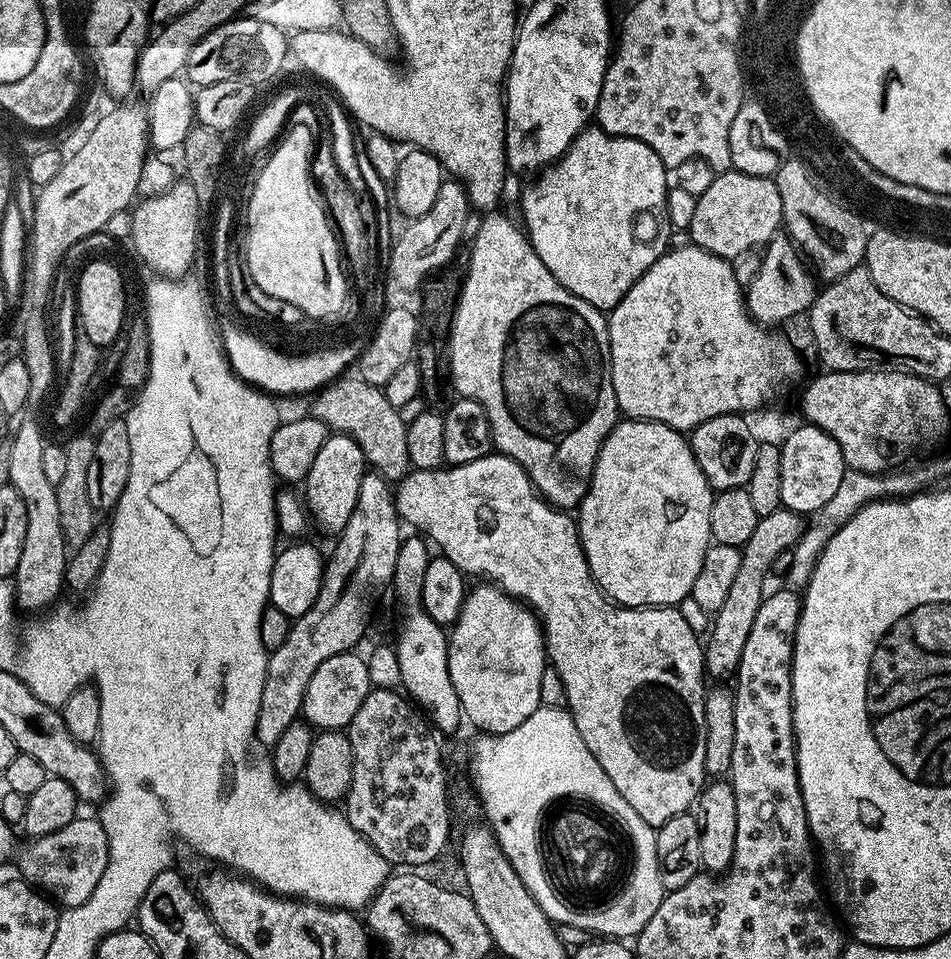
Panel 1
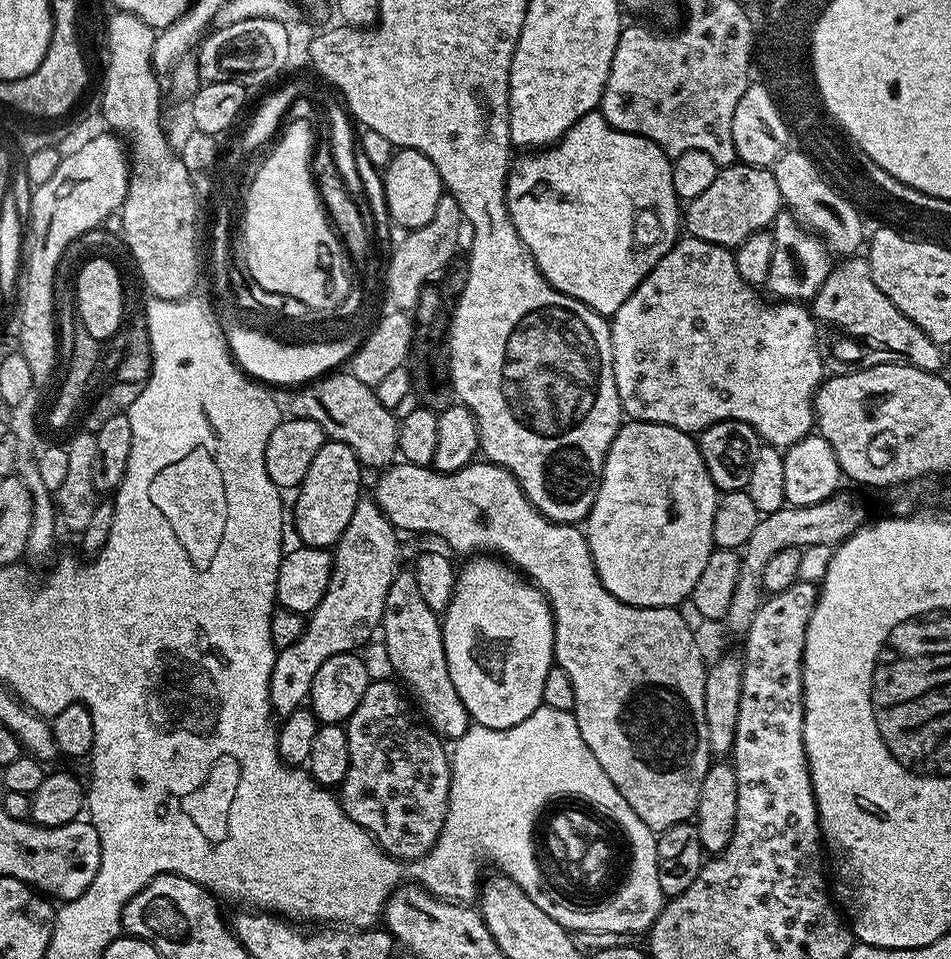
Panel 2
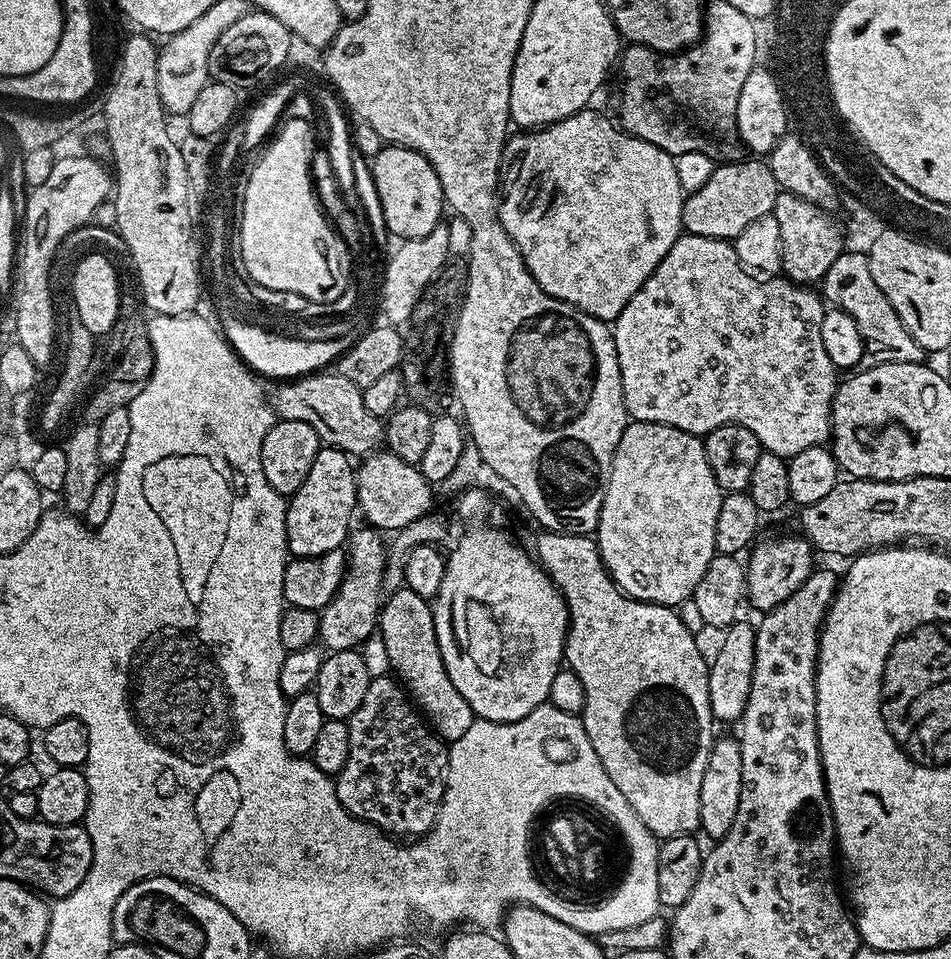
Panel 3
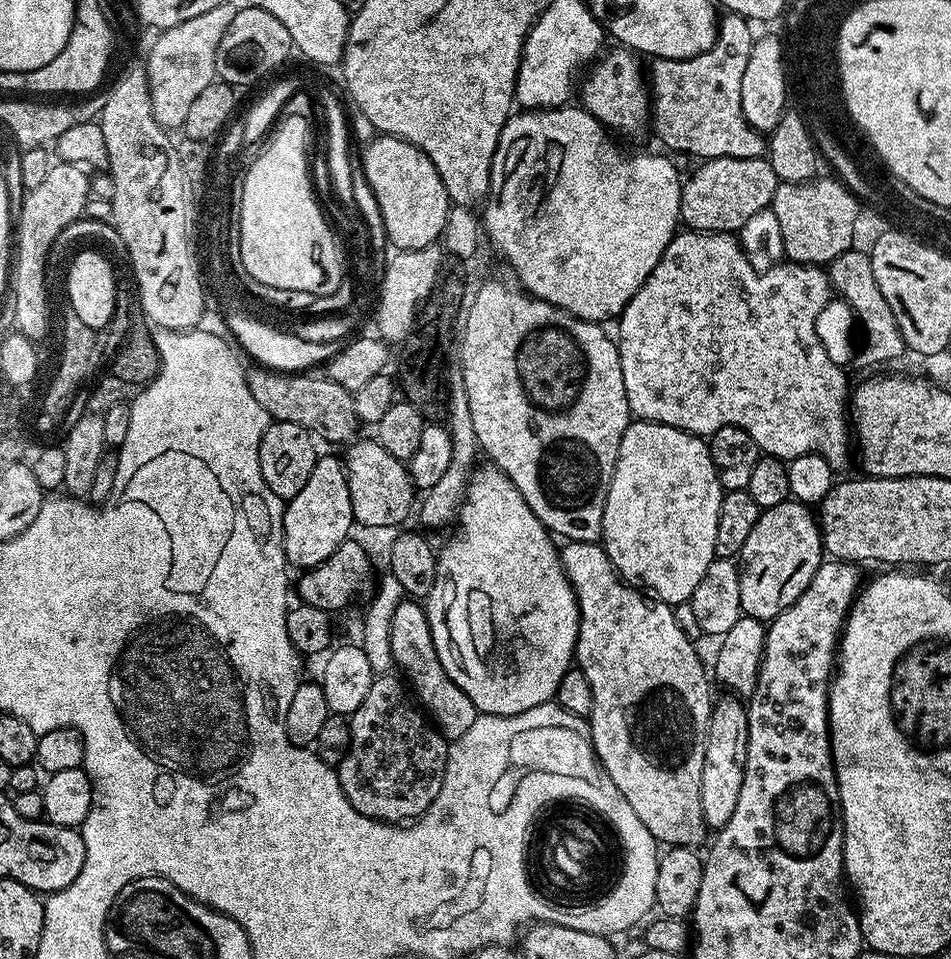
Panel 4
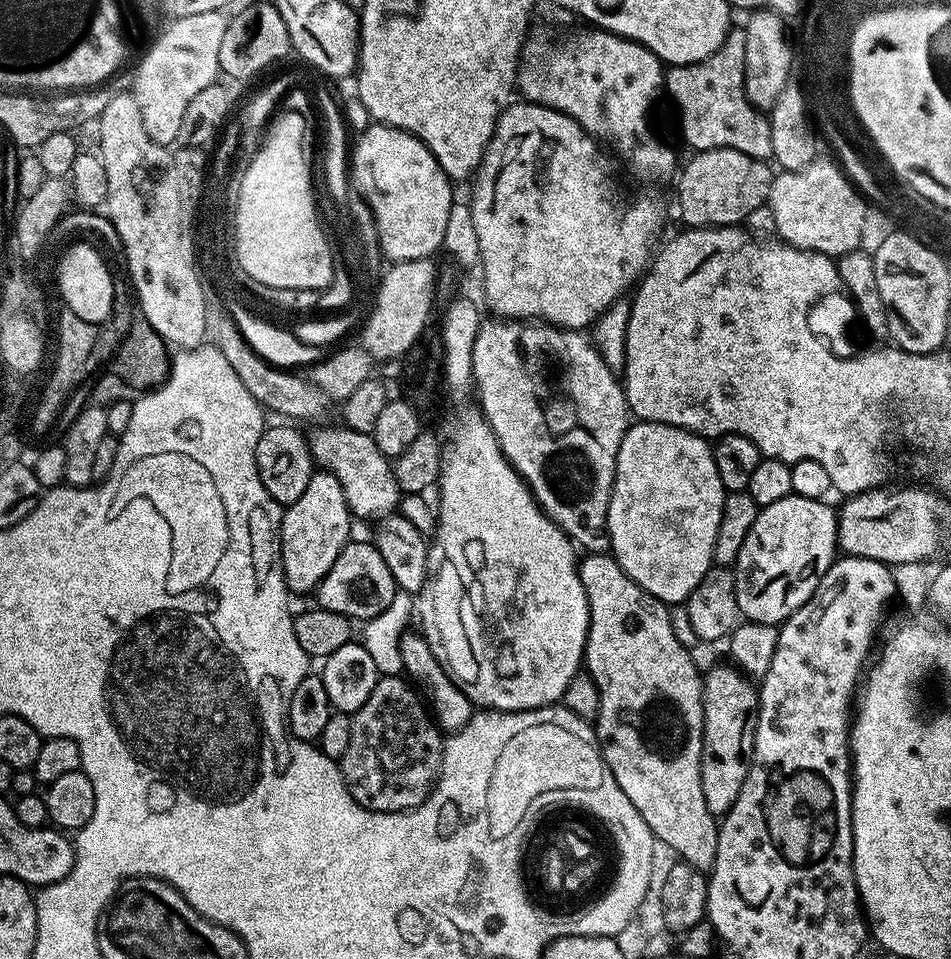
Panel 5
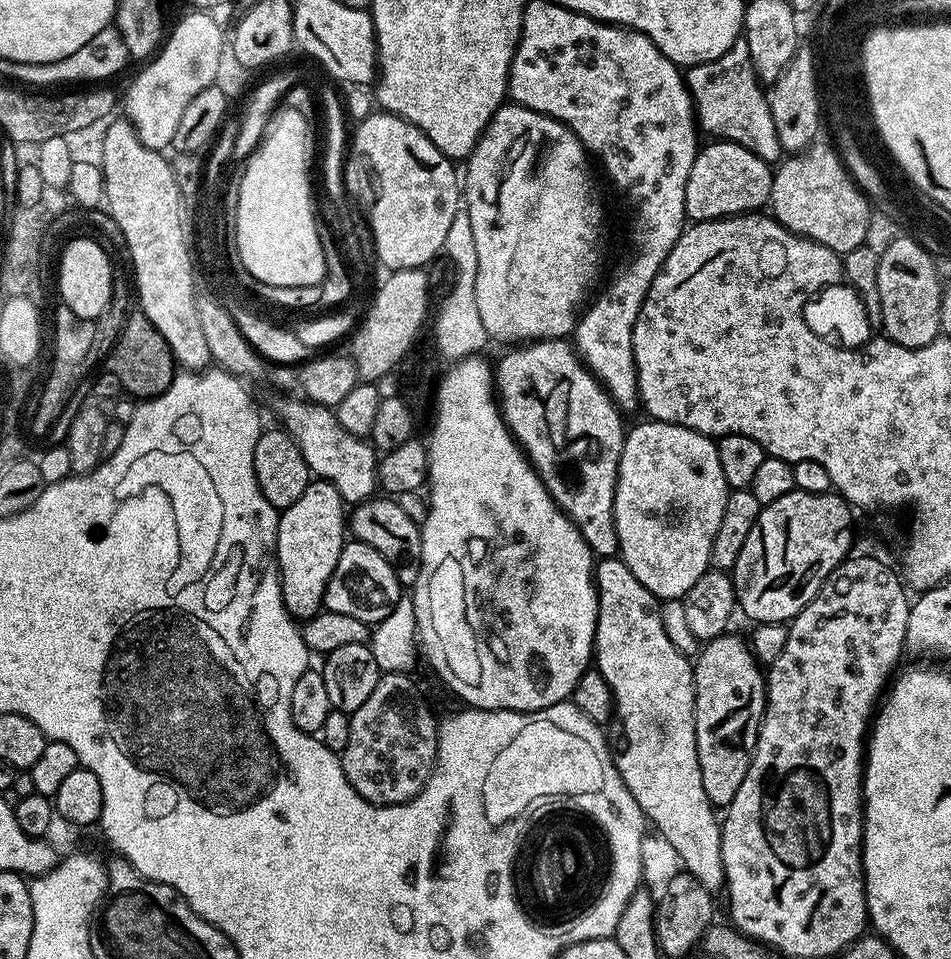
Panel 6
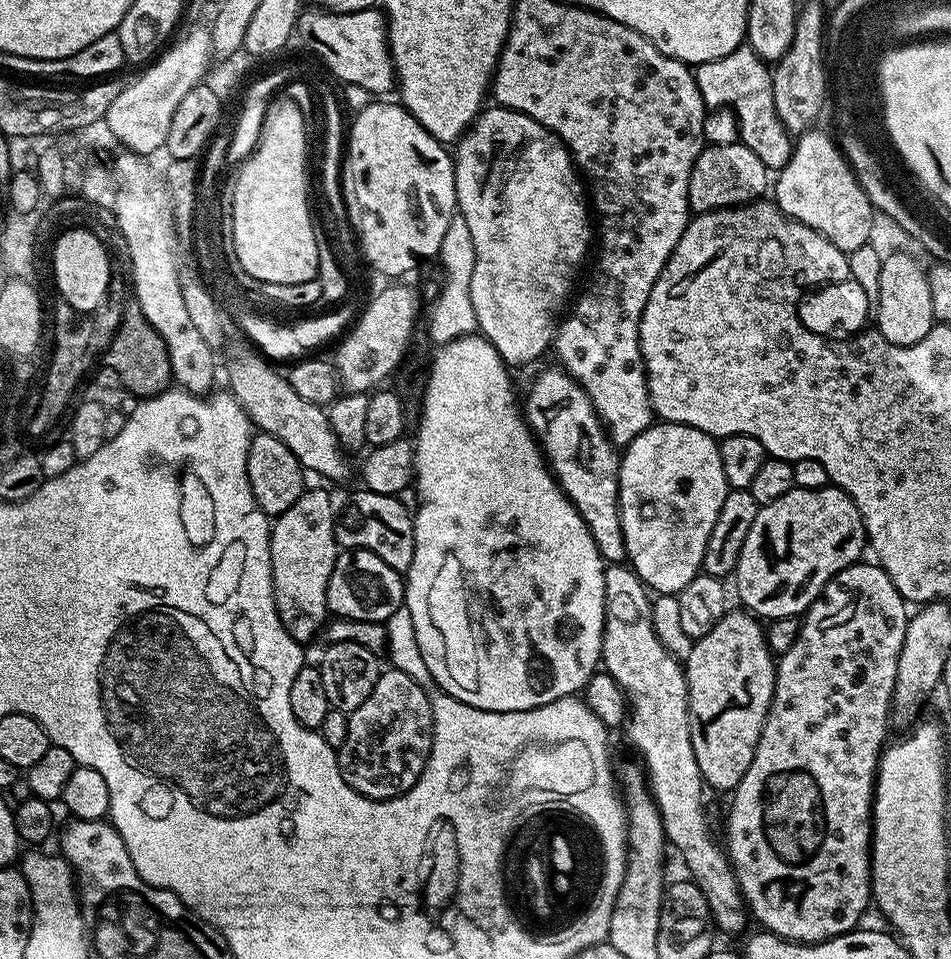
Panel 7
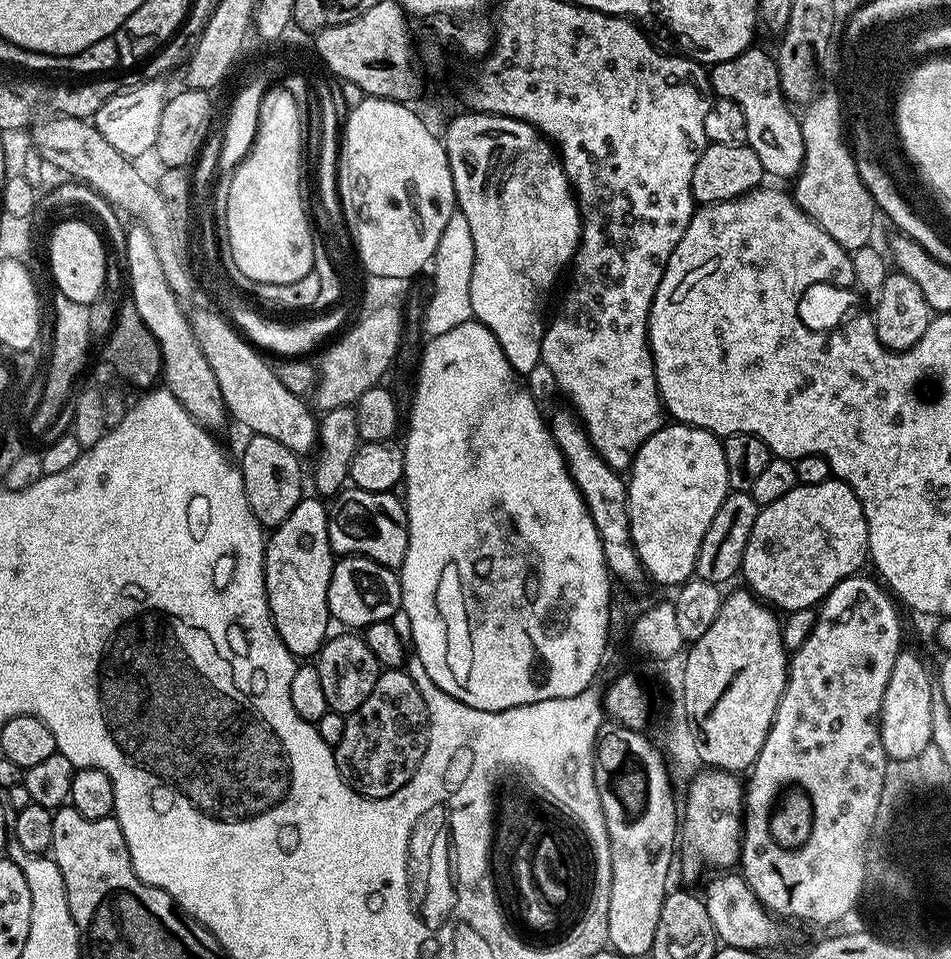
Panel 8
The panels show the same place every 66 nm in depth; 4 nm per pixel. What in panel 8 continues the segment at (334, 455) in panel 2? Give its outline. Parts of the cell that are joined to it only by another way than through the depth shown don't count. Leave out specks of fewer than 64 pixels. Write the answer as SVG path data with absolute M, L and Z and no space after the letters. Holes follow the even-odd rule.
M301 498L298 506L294 506L294 510L290 510L286 522L271 529L264 549L264 581L268 595L268 609L282 642L286 642L286 650L290 650L297 658L315 657L324 647L324 641L330 636L330 631L328 632L328 624L330 625L328 587L330 586L334 553L328 537L328 508L323 499L308 499Z

